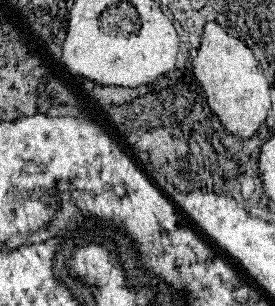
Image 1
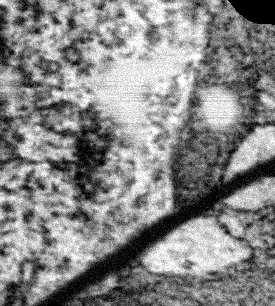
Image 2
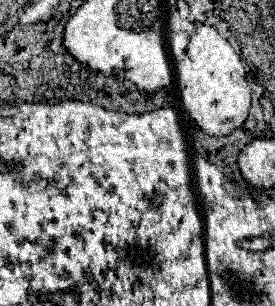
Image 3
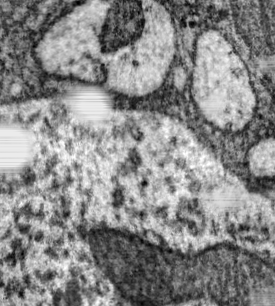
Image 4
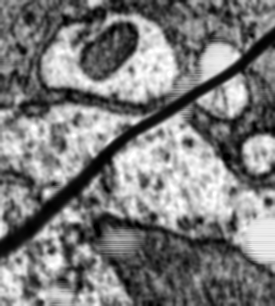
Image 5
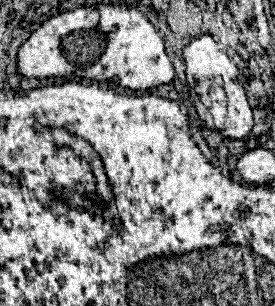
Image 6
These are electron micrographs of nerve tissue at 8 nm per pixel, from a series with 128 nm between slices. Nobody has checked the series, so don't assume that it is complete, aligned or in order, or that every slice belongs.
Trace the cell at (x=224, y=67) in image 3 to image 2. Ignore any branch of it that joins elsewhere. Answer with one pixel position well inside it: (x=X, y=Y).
(x=173, y=246)

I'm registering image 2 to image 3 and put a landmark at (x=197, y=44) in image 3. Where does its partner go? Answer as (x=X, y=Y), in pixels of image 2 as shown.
(x=226, y=236)

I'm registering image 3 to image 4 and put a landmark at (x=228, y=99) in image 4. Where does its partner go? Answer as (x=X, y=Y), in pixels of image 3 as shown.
(x=213, y=101)

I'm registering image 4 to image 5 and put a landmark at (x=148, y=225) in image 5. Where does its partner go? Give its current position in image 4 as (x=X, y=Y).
(x=150, y=239)

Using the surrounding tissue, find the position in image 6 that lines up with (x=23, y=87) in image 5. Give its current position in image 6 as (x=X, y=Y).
(x=11, y=74)

